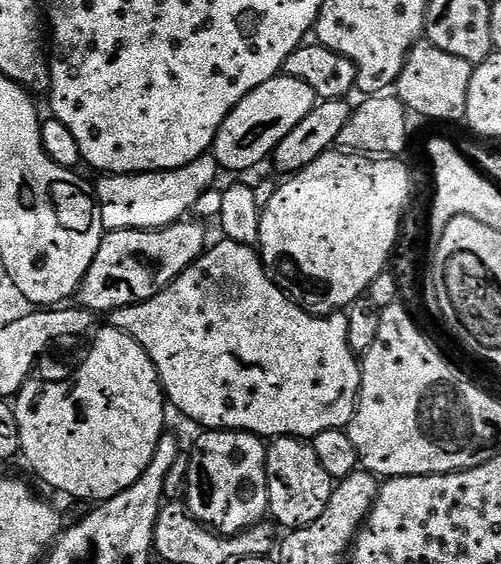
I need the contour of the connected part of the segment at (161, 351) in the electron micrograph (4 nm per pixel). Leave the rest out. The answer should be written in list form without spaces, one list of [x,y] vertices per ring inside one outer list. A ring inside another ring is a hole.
[[[223,238],[222,243],[207,246],[201,257],[178,279],[171,283],[156,297],[145,299],[143,303],[133,303],[109,312],[109,326],[128,333],[148,353],[148,357],[156,365],[158,380],[162,382],[162,391],[167,397],[169,406],[174,407],[182,415],[187,415],[194,423],[199,423],[202,429],[215,431],[249,431],[254,435],[273,441],[279,437],[313,440],[314,436],[328,429],[349,428],[352,417],[358,408],[358,390],[362,384],[362,368],[359,356],[348,345],[348,321],[345,314],[330,313],[327,319],[318,315],[309,315],[302,307],[297,307],[272,280],[266,276],[259,252],[254,247],[245,247],[236,241]]]

